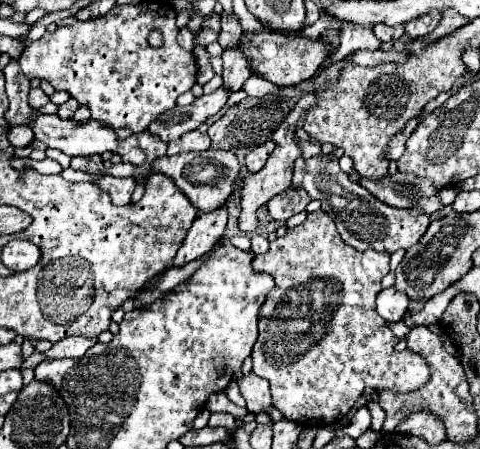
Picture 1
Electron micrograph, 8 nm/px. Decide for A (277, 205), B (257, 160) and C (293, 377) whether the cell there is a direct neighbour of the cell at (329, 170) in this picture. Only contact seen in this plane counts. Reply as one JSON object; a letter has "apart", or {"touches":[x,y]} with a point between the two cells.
{"A":{"touches":[306,192]},"B":"apart","C":{"touches":[349,243]}}

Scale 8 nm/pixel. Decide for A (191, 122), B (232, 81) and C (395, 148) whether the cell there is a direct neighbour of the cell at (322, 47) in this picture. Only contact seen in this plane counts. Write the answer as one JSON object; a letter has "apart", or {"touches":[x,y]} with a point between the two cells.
{"A":"apart","B":{"touches":[246,56]},"C":"apart"}

